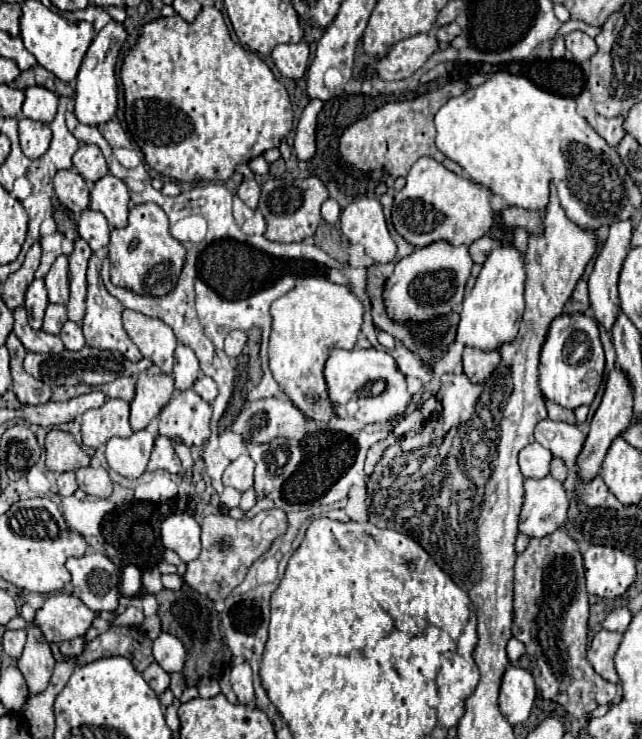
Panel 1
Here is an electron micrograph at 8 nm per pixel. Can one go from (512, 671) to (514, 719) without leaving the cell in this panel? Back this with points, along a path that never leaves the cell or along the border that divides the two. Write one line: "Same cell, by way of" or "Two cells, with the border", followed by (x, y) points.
Same cell, by way of (517, 695)

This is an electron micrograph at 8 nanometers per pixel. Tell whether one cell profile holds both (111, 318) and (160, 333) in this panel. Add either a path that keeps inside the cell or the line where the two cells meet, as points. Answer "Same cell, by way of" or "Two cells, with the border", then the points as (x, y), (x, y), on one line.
Two cells, with the border (124, 309), (122, 314), (123, 327), (129, 339), (139, 348), (144, 358)

